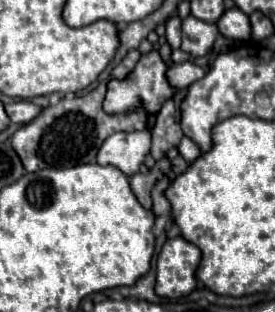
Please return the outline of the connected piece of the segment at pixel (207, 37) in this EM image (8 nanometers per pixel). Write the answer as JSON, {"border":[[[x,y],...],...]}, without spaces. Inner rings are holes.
{"border":[[[188,16],[182,20],[182,50],[188,52],[192,58],[204,56],[218,36],[218,26]]]}

